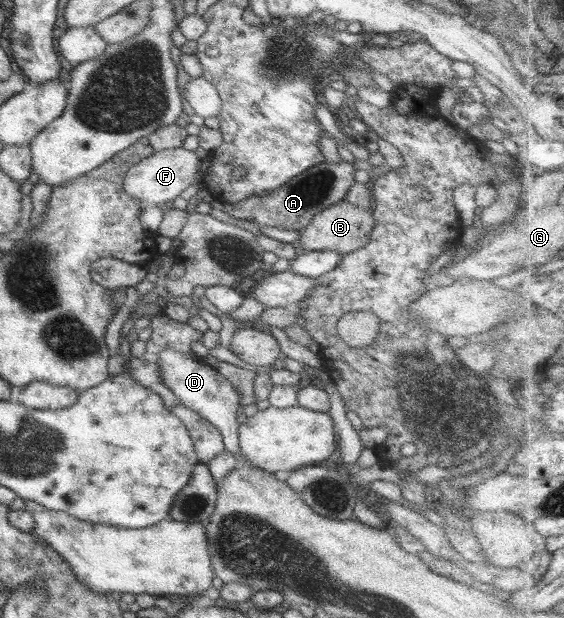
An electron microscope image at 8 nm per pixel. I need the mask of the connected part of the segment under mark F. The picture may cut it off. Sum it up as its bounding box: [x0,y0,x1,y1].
[122,147,202,207]

